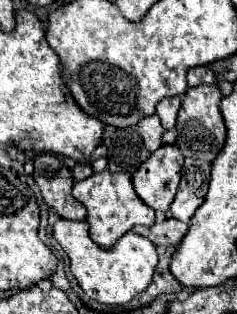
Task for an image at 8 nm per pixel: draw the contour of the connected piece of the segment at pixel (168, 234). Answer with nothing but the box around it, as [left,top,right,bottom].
[134,219,188,247]

